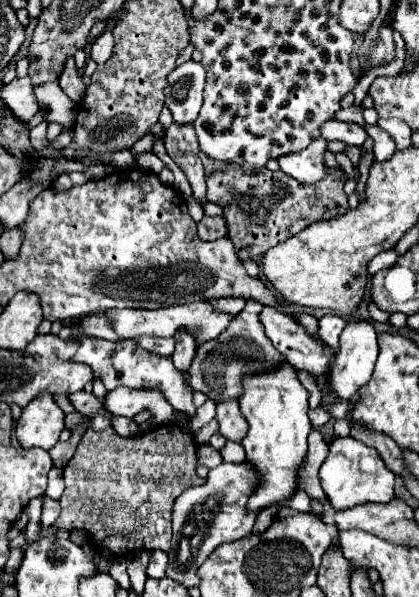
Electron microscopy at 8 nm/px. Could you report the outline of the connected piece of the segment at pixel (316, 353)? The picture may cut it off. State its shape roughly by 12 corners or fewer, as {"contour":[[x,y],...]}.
{"contour":[[265,306],[261,324],[295,370],[327,374],[333,348]]}

